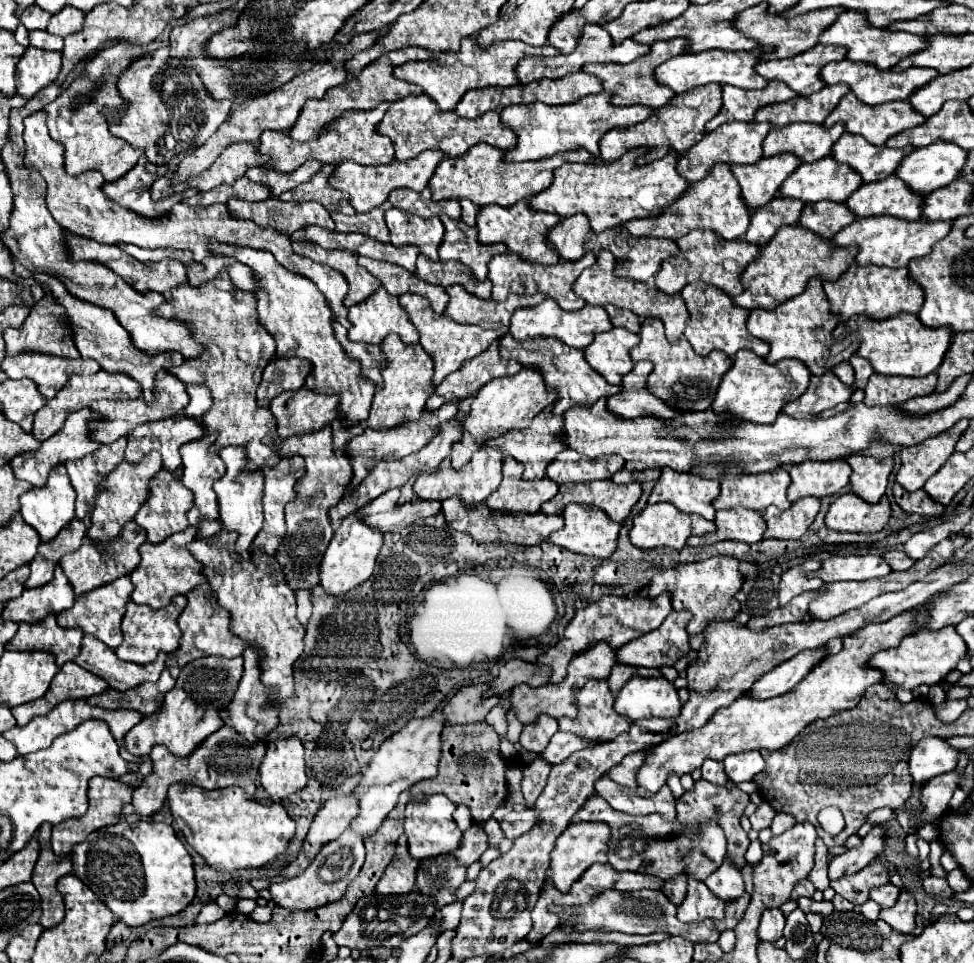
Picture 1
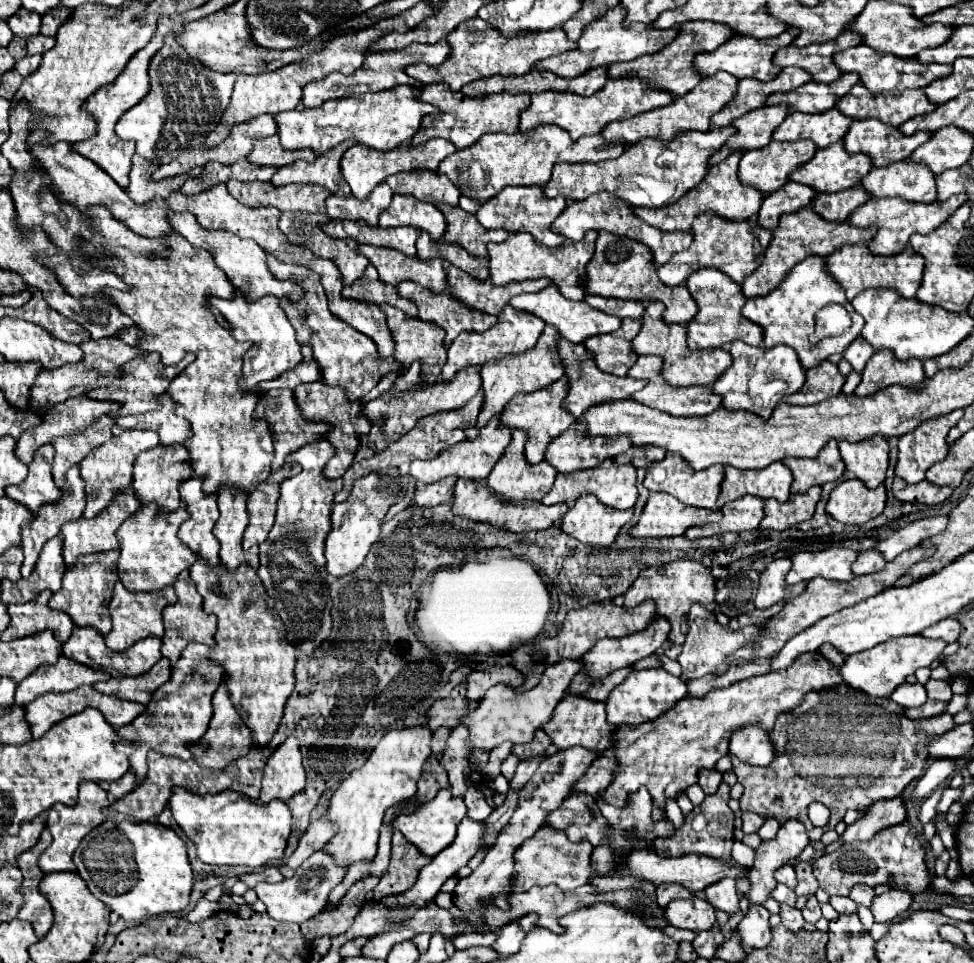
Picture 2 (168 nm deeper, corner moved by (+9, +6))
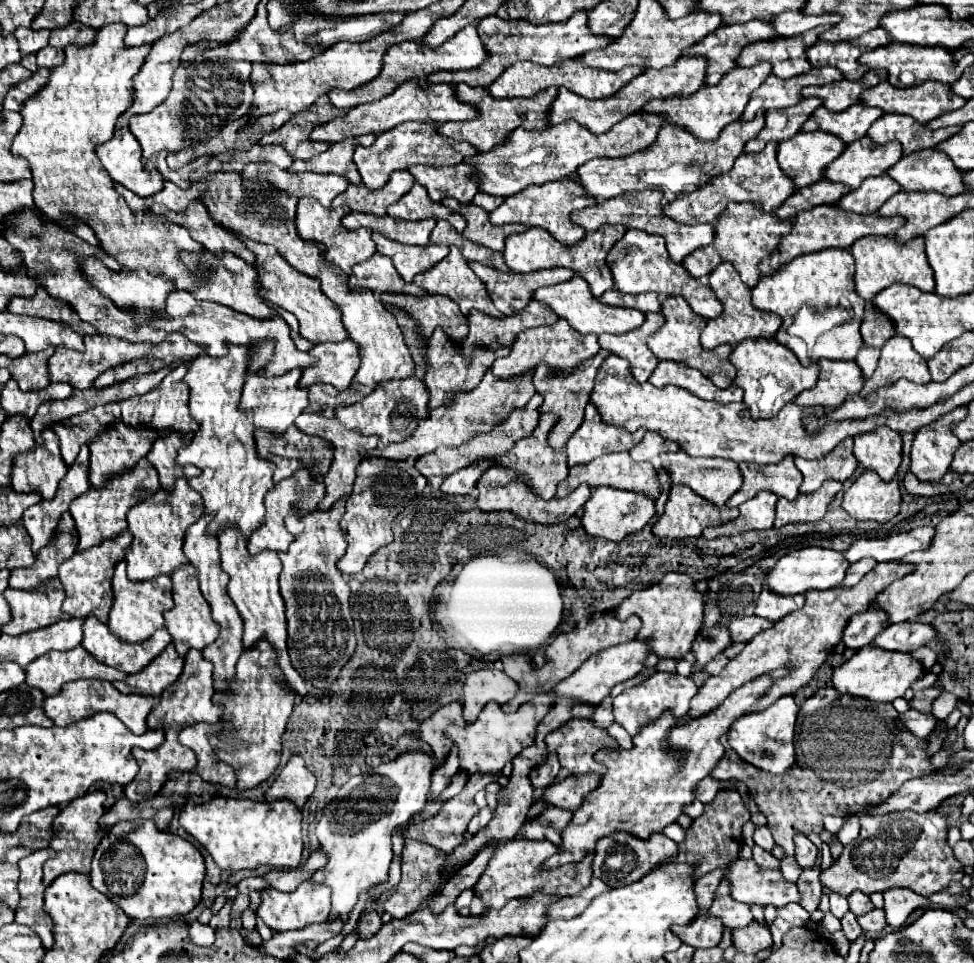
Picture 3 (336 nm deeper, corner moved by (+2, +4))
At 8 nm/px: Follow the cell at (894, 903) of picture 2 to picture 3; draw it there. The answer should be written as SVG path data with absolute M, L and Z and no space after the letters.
M889 889L883 893L883 897L885 897L883 909L885 909L887 925L891 925L893 929L903 927L915 909L929 907L929 897L915 895L913 891L907 889Z

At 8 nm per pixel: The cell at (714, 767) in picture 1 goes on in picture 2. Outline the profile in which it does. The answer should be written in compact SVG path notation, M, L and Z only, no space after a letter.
M704 769L704 773L700 773L698 785L702 787L702 791L706 795L714 795L718 791L720 783L722 783L722 773L718 773L716 769Z

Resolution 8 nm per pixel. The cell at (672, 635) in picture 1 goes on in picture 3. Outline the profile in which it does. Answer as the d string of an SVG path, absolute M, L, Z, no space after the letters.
M633 639L631 643L623 643L619 647L609 647L607 651L599 651L599 655L593 655L591 659L587 659L587 663L579 667L579 671L563 679L563 683L557 683L555 693L557 697L575 697L583 703L599 705L617 683L633 679L637 673L645 669L645 661L649 653L651 653L651 645L645 639Z

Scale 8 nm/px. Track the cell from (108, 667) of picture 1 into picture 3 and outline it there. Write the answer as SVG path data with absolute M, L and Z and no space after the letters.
M89 615L85 619L85 623L83 623L83 641L81 641L81 647L85 651L89 651L99 663L103 663L107 667L115 667L119 671L125 671L127 675L133 675L133 673L139 673L141 669L145 669L169 643L171 643L171 635L169 635L167 629L155 631L155 635L151 639L147 639L145 643L123 643L115 635L111 635L109 627L105 623L99 623L93 615Z

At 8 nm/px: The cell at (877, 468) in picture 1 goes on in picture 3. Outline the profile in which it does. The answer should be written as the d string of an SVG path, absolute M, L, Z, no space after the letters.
M879 427L871 433L855 435L853 453L857 461L875 471L883 481L891 481L901 465L901 435L889 427Z

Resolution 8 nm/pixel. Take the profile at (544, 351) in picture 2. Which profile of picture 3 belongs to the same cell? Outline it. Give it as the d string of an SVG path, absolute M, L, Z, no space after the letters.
M559 319L551 327L535 327L535 329L523 331L511 345L511 353L493 363L491 373L497 379L515 379L515 377L523 377L525 373L533 371L539 363L549 365L551 371L573 371L585 359L595 357L599 349L601 347L599 347L595 335L581 335L581 333L573 331L573 327L569 327L567 321Z

